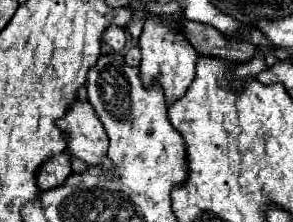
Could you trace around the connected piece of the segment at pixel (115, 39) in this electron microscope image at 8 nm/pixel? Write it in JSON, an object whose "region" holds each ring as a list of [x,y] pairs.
{"region":[[[109,27],[101,39],[103,39],[103,43],[107,43],[111,49],[121,51],[121,49],[125,47],[125,29],[121,29],[121,27]]]}

